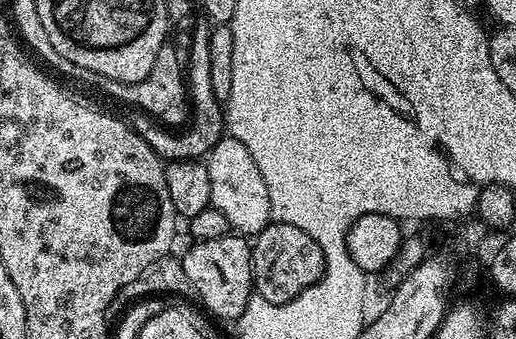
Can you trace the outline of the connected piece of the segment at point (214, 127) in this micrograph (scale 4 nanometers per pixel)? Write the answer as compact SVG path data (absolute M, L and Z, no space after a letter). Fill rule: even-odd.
M200 20L196 31L192 34L192 66L187 67L186 78L190 83L190 121L183 128L172 129L159 121L153 120L143 112L133 113L130 125L137 134L154 148L161 160L168 162L191 162L207 156L218 144L218 140L226 134L226 114L222 103L214 96L214 88L210 88L210 26L207 21Z

